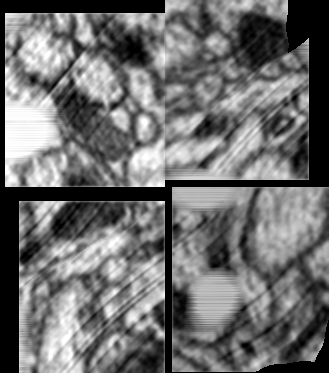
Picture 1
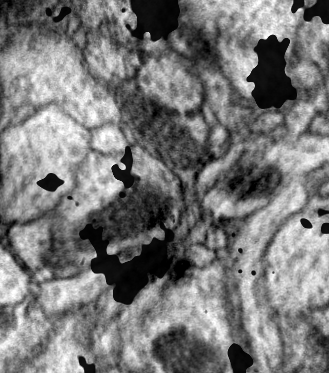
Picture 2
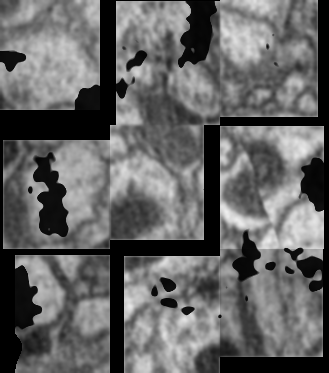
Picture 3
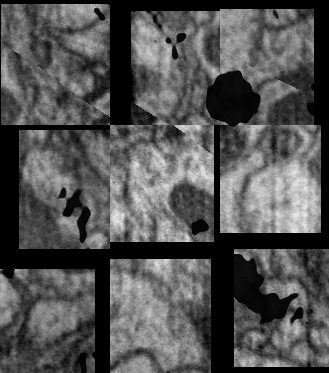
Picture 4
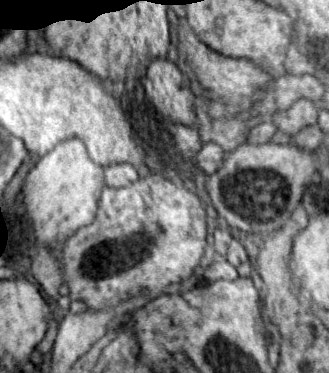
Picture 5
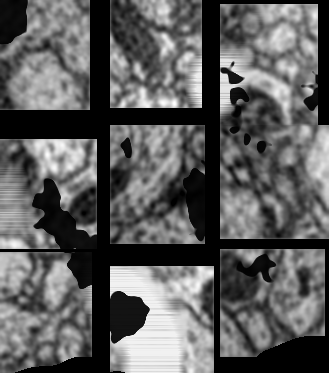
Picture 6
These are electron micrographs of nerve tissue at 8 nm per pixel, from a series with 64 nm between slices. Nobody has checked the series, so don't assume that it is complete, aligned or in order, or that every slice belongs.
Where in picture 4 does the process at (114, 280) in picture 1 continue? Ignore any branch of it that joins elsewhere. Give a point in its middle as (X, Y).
(115, 182)

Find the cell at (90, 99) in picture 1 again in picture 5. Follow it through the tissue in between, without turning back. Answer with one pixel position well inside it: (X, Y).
(167, 87)

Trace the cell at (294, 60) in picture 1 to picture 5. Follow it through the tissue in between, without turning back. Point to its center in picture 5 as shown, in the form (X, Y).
(328, 123)

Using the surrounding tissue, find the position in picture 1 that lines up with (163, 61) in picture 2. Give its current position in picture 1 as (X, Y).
(93, 53)

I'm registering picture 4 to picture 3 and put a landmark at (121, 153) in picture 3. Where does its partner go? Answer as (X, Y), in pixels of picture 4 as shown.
(291, 18)

